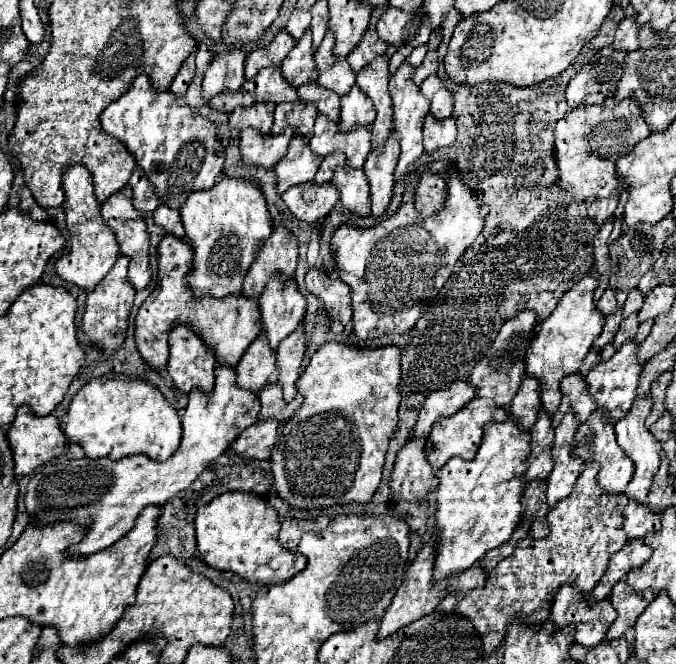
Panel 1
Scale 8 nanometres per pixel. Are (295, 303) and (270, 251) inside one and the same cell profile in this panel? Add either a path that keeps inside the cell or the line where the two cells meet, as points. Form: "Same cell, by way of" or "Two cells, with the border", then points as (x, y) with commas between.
Two cells, with the border (259, 297), (260, 294), (264, 291), (265, 285), (268, 283), (268, 280), (271, 280), (273, 275), (277, 274), (284, 280), (294, 277)

